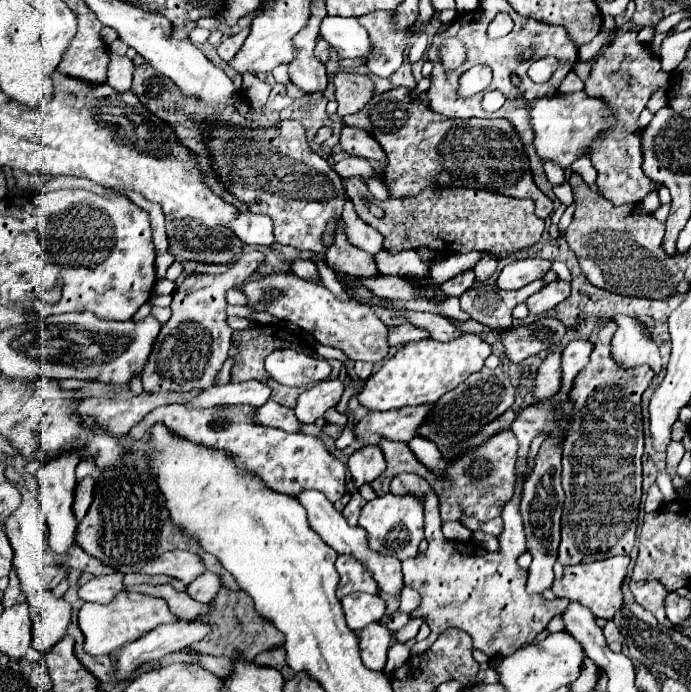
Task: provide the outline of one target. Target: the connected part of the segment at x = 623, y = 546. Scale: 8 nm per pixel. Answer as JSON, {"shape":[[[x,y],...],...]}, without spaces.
{"shape":[[[608,320],[596,336],[590,362],[574,380],[570,398],[574,400],[572,426],[564,438],[564,456],[562,456],[562,488],[566,494],[562,510],[562,542],[558,548],[560,564],[578,564],[578,562],[596,562],[606,560],[616,554],[630,554],[634,546],[634,532],[638,524],[638,504],[642,496],[642,450],[644,450],[644,430],[642,430],[642,412],[640,400],[642,392],[648,388],[654,378],[652,370],[636,366],[630,370],[616,368],[610,356],[610,340],[616,332],[616,324]]]}

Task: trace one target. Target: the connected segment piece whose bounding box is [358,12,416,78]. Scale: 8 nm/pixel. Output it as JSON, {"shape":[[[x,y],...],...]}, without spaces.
{"shape":[[[392,12],[366,14],[358,18],[358,22],[368,30],[374,47],[366,64],[368,70],[380,78],[392,76],[400,68],[404,60],[404,50],[416,34],[410,34],[410,30],[396,30]]]}

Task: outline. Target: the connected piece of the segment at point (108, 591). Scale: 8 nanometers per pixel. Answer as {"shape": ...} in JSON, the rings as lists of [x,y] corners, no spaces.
{"shape":[[[108,574],[108,576],[98,576],[86,582],[84,586],[78,588],[78,596],[84,602],[98,602],[98,604],[108,604],[118,592],[124,590],[120,574]]]}

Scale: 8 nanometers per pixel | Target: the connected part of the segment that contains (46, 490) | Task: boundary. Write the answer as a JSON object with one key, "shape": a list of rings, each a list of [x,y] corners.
{"shape":[[[70,450],[70,452],[60,454],[58,458],[42,464],[35,474],[38,482],[37,500],[41,511],[46,514],[46,520],[50,526],[50,548],[60,554],[66,554],[76,538],[76,524],[78,522],[72,516],[72,500],[74,500],[74,488],[76,488],[74,470],[76,470],[78,462],[80,462],[80,454]]]}

